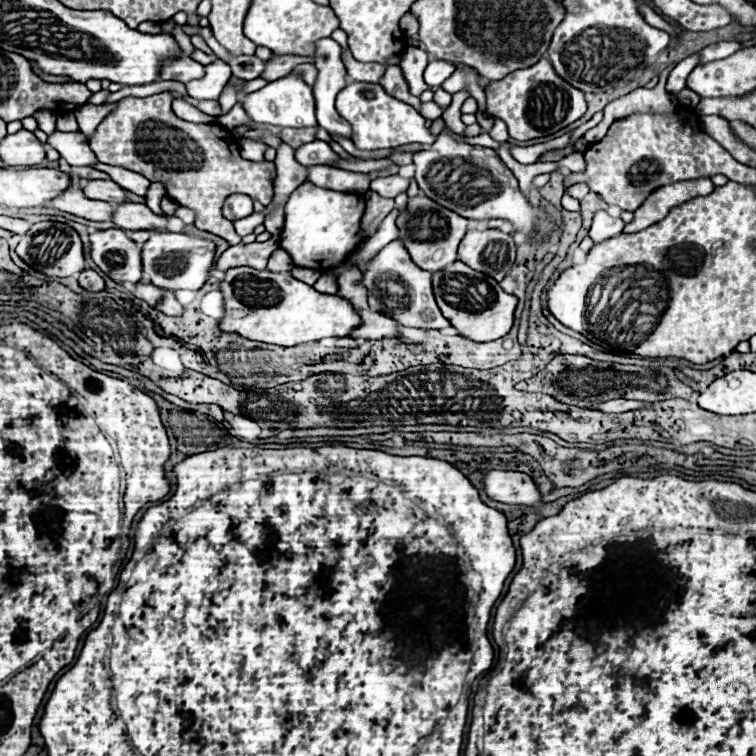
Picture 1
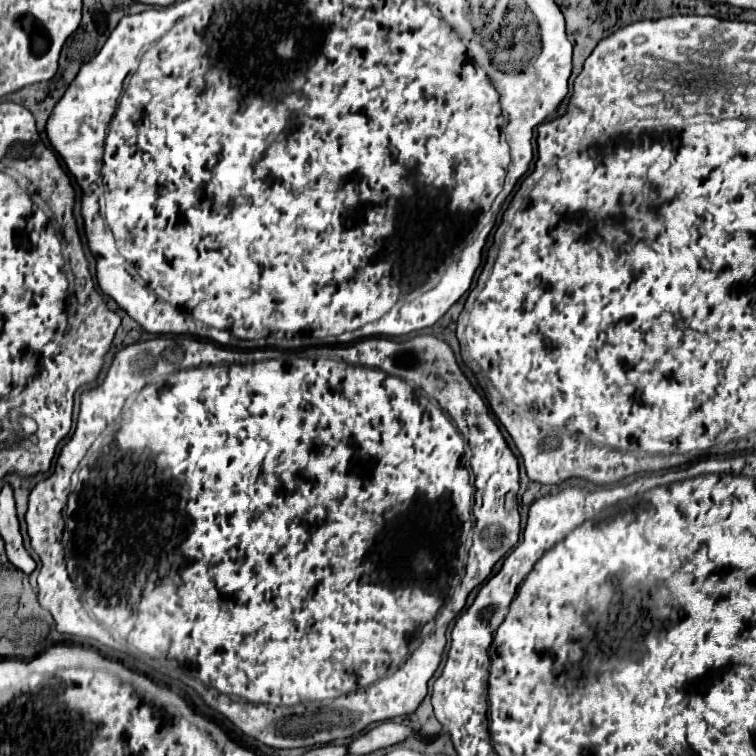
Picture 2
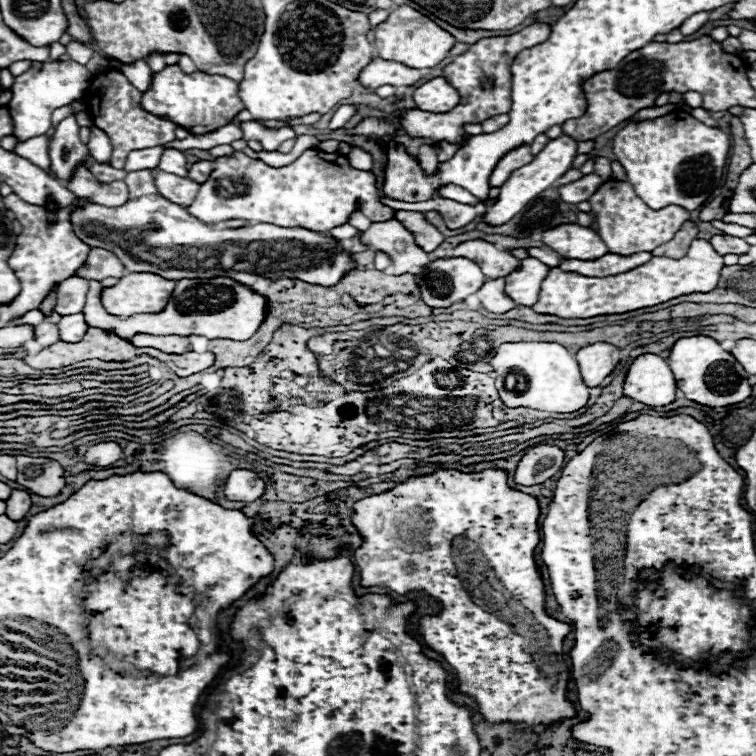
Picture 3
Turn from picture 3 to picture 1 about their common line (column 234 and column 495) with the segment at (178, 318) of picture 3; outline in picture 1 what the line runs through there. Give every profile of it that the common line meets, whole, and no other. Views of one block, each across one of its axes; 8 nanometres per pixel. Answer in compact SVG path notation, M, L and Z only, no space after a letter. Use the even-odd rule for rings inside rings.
M456 260L454 264L442 268L442 272L432 274L432 288L442 314L464 338L470 338L474 342L492 342L510 332L518 298L506 294L490 276L474 272Z

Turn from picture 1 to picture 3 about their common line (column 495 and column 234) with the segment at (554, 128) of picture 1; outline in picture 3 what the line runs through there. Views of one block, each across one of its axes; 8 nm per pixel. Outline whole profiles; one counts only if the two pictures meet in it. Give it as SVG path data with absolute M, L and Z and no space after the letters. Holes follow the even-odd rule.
M174 64L166 66L160 74L154 74L152 88L142 94L142 108L154 116L168 116L192 134L206 134L230 124L238 112L244 110L244 104L238 98L238 82L220 74L184 74Z

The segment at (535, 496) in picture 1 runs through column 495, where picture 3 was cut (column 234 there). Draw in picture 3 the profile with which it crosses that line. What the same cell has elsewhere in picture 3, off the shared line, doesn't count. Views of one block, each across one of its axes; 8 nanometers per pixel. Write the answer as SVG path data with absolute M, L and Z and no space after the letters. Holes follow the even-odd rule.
M234 470L230 472L226 486L224 486L228 500L242 500L252 502L258 500L266 492L264 480L252 470Z

